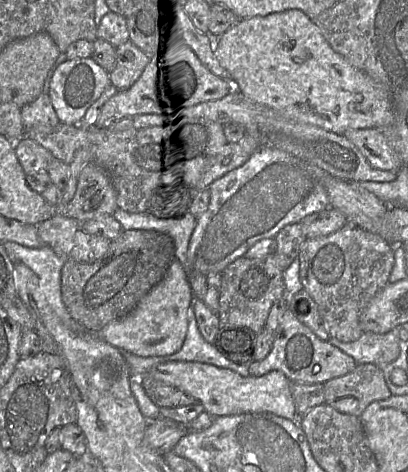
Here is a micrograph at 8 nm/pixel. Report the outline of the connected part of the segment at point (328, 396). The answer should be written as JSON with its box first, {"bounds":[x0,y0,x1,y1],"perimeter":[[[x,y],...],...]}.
{"bounds":[324,363,392,417],"perimeter":[[[365,363],[324,384],[325,403],[337,411],[360,417],[369,404],[392,396],[382,370]]]}

